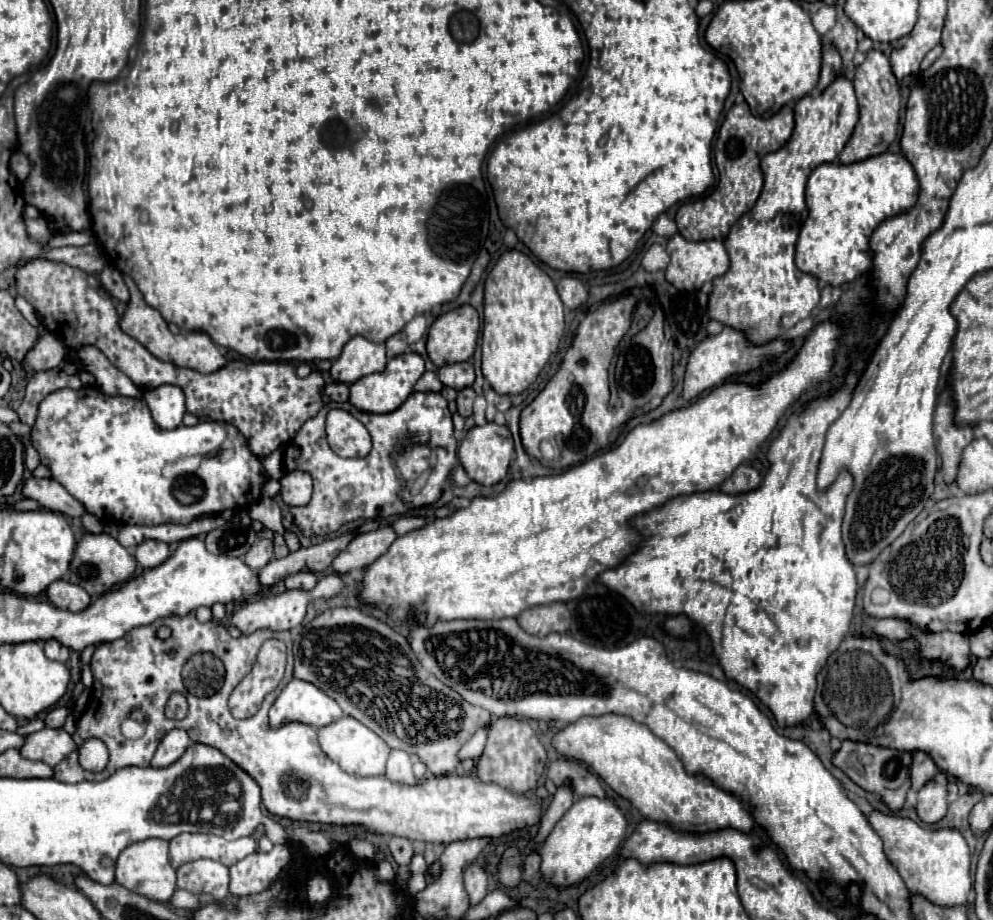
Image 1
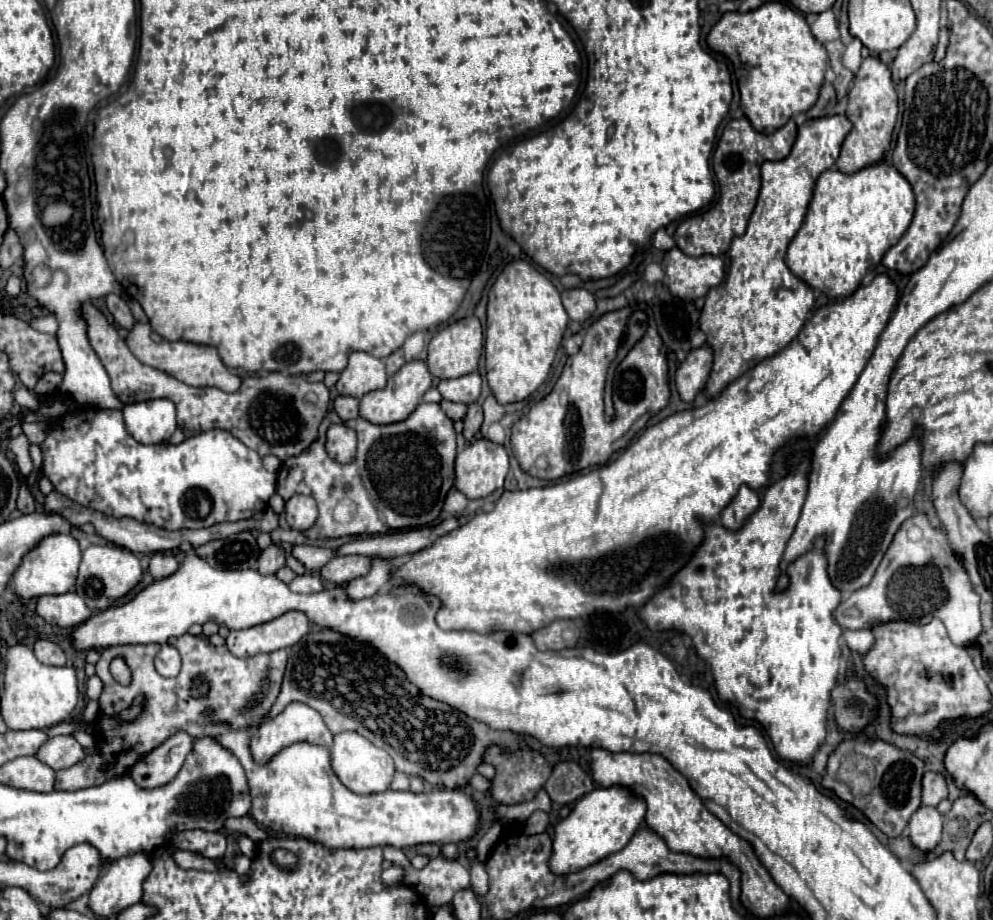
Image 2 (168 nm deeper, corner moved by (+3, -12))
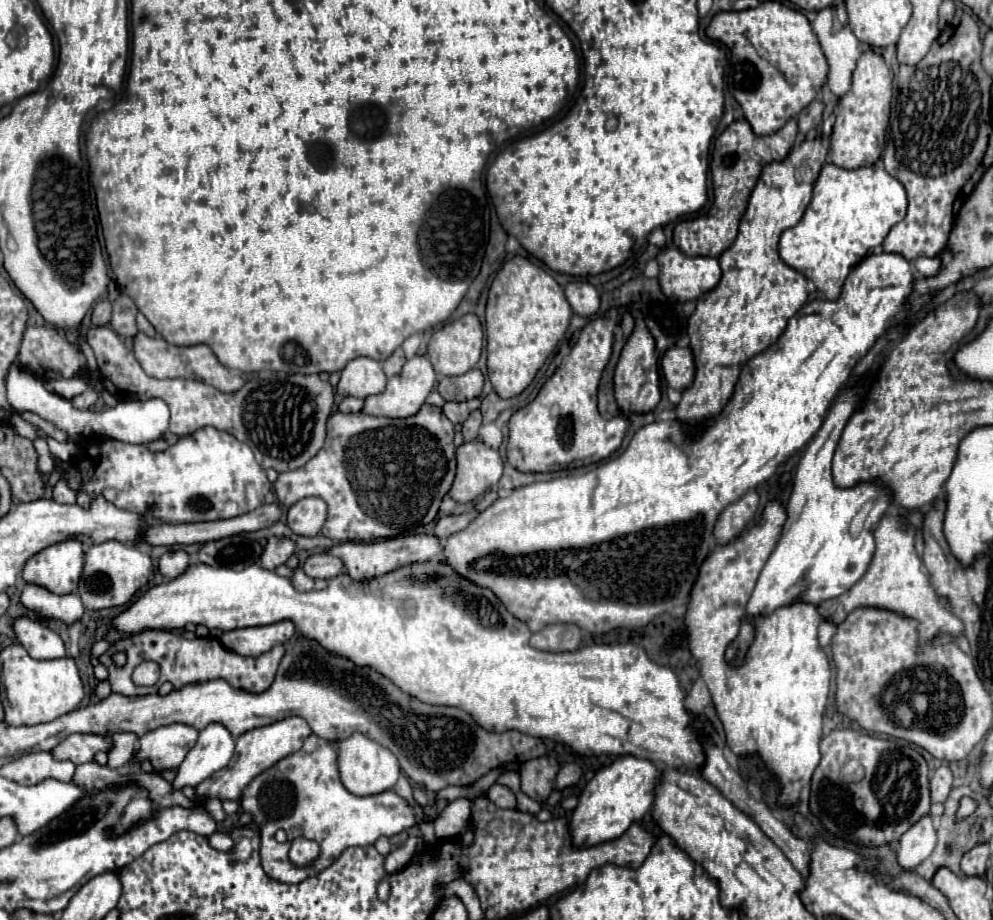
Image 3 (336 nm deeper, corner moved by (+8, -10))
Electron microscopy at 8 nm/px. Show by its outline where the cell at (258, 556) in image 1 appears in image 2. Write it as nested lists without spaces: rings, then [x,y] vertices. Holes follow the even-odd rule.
[[[268,546],[260,558],[258,558],[258,572],[260,574],[276,574],[276,570],[280,570],[284,566],[284,550],[278,546]]]

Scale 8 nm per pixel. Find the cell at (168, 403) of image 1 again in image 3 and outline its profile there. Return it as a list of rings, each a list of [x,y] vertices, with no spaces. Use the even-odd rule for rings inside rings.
[[[11,364],[5,376],[5,386],[7,386],[7,400],[15,414],[21,414],[21,412],[39,414],[43,420],[49,420],[55,428],[67,432],[71,440],[81,440],[83,436],[99,436],[99,438],[111,438],[111,440],[129,442],[129,444],[149,444],[161,438],[169,428],[169,408],[159,398],[119,402],[115,408],[99,410],[99,412],[79,410],[63,396],[47,392],[41,380],[37,380],[29,370],[21,368],[19,364]]]

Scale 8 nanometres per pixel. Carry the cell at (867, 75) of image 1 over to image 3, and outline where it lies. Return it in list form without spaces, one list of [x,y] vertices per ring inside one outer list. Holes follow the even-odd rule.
[[[873,50],[863,52],[853,72],[851,90],[839,100],[835,108],[837,122],[831,134],[831,160],[835,166],[851,170],[871,166],[881,158],[891,112],[891,84],[893,72],[887,68],[883,56],[875,54]]]

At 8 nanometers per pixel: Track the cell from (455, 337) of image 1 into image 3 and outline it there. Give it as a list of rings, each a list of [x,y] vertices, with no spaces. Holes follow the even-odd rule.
[[[475,314],[445,324],[429,340],[429,360],[437,374],[459,376],[477,366],[483,348],[483,328]]]

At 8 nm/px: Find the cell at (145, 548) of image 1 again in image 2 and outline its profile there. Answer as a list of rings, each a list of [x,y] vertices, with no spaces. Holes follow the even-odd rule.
[[[156,552],[150,556],[150,562],[148,562],[148,572],[154,580],[160,580],[160,578],[166,578],[170,576],[174,570],[178,568],[178,562],[172,554],[166,554],[166,552]]]

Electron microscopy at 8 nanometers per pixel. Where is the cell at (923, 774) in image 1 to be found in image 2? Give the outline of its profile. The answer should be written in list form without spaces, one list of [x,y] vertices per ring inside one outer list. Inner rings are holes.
[[[926,772],[922,778],[922,804],[928,806],[936,806],[940,800],[944,800],[948,796],[948,788],[946,788],[946,780],[940,774],[934,772]]]

